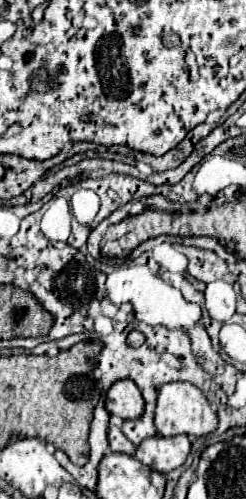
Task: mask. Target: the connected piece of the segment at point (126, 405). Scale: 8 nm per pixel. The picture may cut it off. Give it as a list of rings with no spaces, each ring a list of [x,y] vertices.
[[[119,380],[111,386],[105,406],[107,406],[109,414],[115,414],[123,420],[135,420],[135,418],[143,416],[145,400],[143,400],[139,388],[135,386],[135,382]]]

